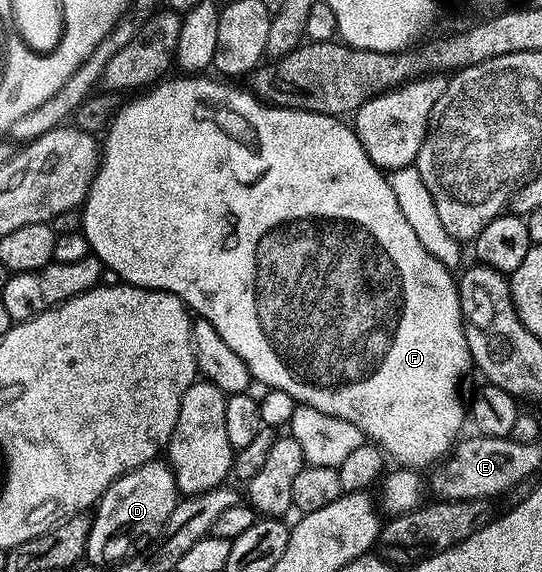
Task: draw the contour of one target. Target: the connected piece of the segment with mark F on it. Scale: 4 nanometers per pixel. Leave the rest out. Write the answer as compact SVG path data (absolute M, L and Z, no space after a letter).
M180 74L178 76L180 77L177 80L161 79L159 83L145 91L148 92L145 96L140 96L131 103L130 101L125 103L106 129L106 135L103 137L105 140L102 140L100 167L96 169L96 177L92 179L92 188L82 205L84 214L82 231L88 240L91 255L97 256L109 273L117 272L120 275L117 277L125 284L132 284L136 288L156 288L159 292L172 292L175 296L180 297L182 303L187 304L199 319L208 320L210 326L214 326L214 330L222 338L222 342L226 342L226 346L230 346L230 350L234 350L234 354L238 354L238 358L242 358L242 362L246 362L252 379L257 385L259 383L264 384L265 389L286 390L286 394L290 394L290 398L294 398L297 405L305 404L314 410L322 410L322 414L346 418L346 422L354 422L354 426L361 428L365 437L375 444L381 452L387 454L391 459L393 456L397 465L420 470L423 469L423 464L433 463L432 465L435 465L441 458L447 457L461 435L461 433L459 434L460 427L466 424L466 404L465 401L464 404L460 401L460 383L463 382L468 368L470 372L470 365L472 364L472 355L468 349L466 334L464 333L465 320L462 318L462 310L460 309L460 293L453 273L442 262L438 262L438 258L434 258L434 254L430 254L426 250L426 246L422 246L422 242L418 242L410 222L406 222L402 210L398 210L398 202L394 198L394 190L390 190L388 176L381 169L376 168L374 162L370 162L366 150L362 150L362 142L358 142L355 131L349 125L347 128L343 119L317 112L298 110L297 108L278 108L271 104L265 104L251 91L245 90L243 92L242 89L235 88L232 85L235 83L232 82L221 82L219 79L216 79L217 81L199 80L201 77L196 74Z

